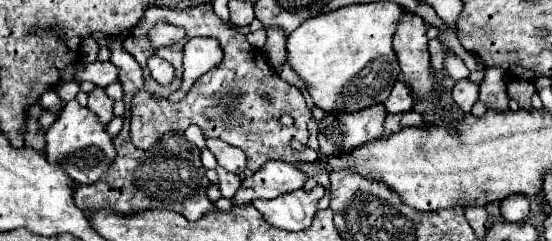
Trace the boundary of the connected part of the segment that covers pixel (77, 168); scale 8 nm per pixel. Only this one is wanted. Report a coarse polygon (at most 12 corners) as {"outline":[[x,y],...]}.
{"outline":[[69,101],[45,135],[45,157],[91,185],[115,147],[95,113]]}

